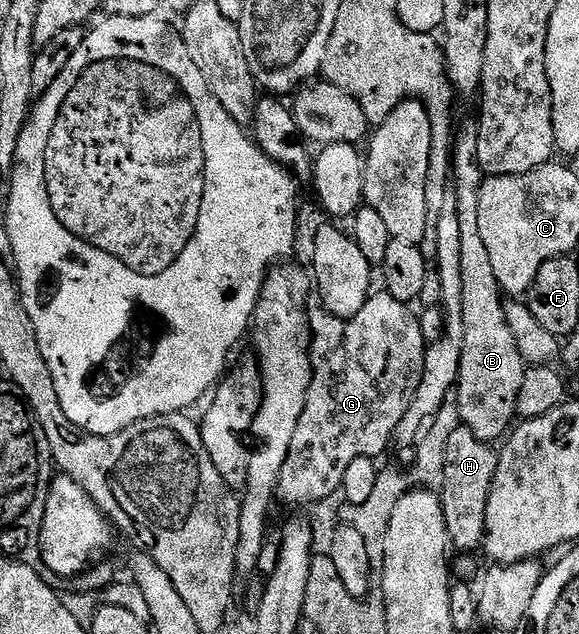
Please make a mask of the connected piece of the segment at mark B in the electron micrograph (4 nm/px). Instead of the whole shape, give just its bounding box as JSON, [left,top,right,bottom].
[450,121,526,444]

